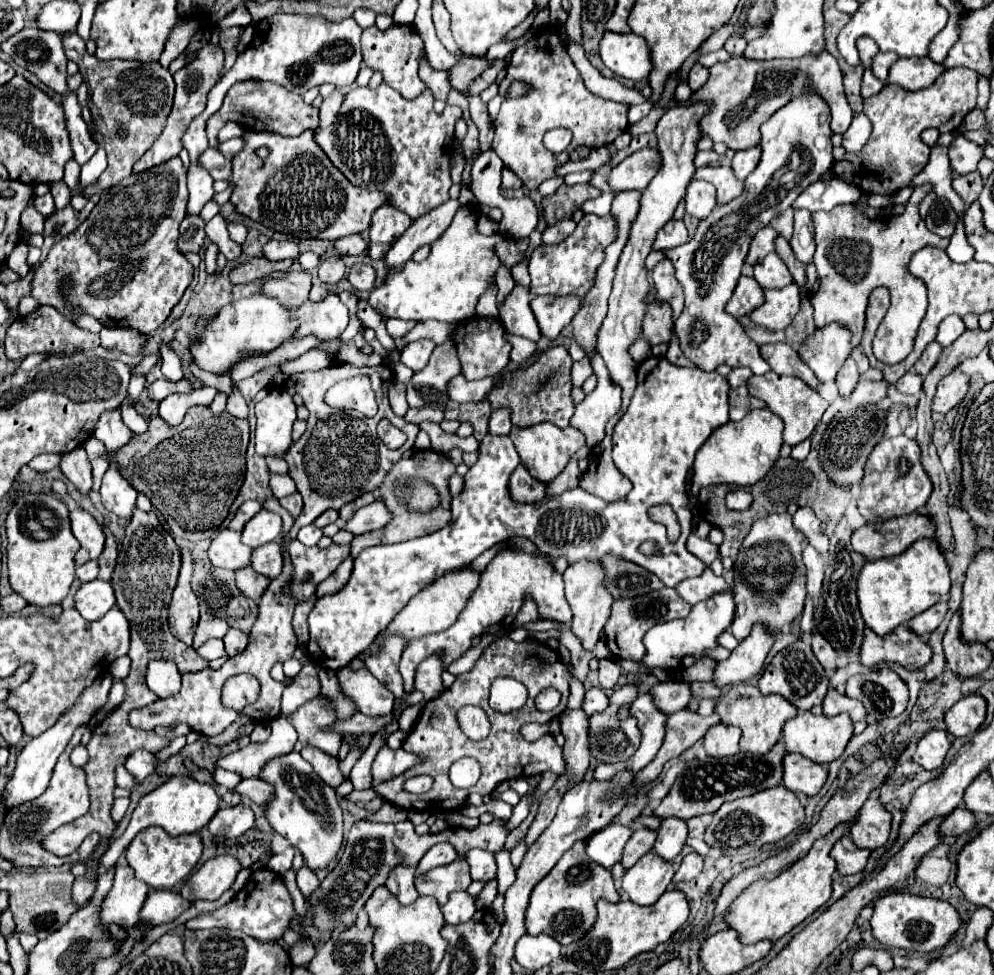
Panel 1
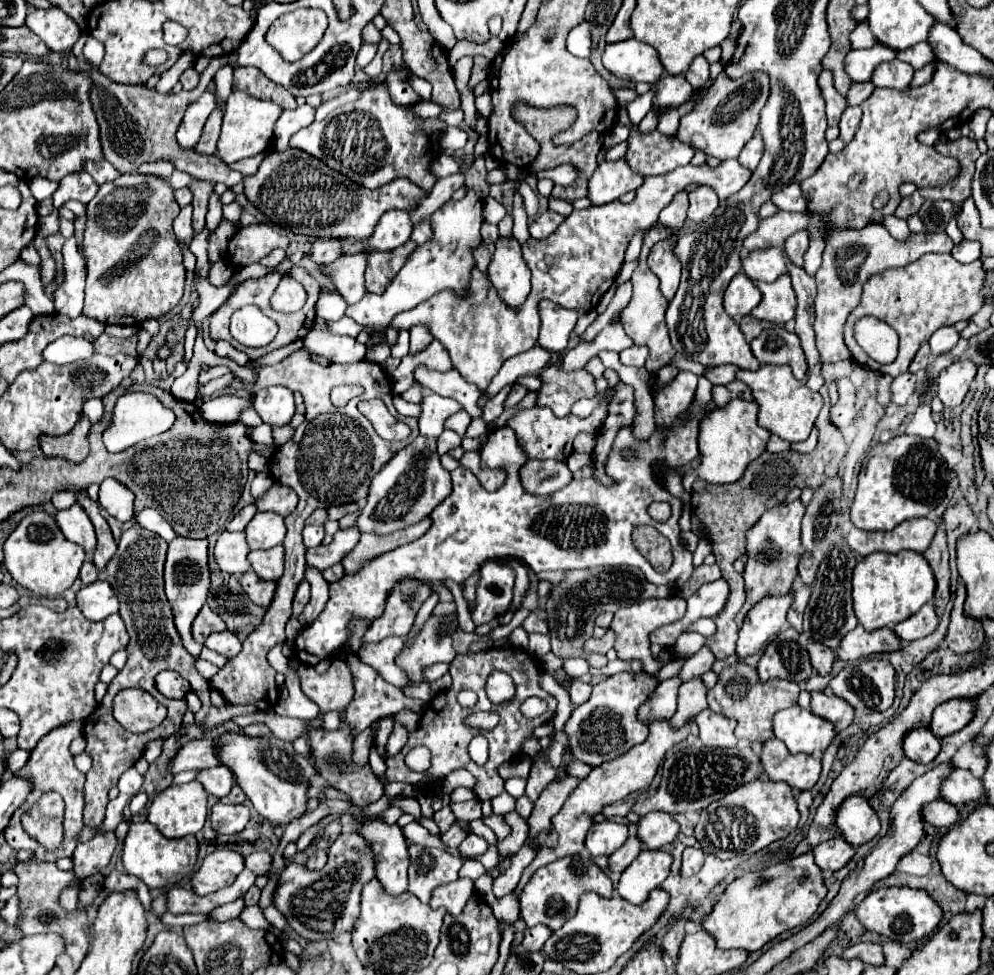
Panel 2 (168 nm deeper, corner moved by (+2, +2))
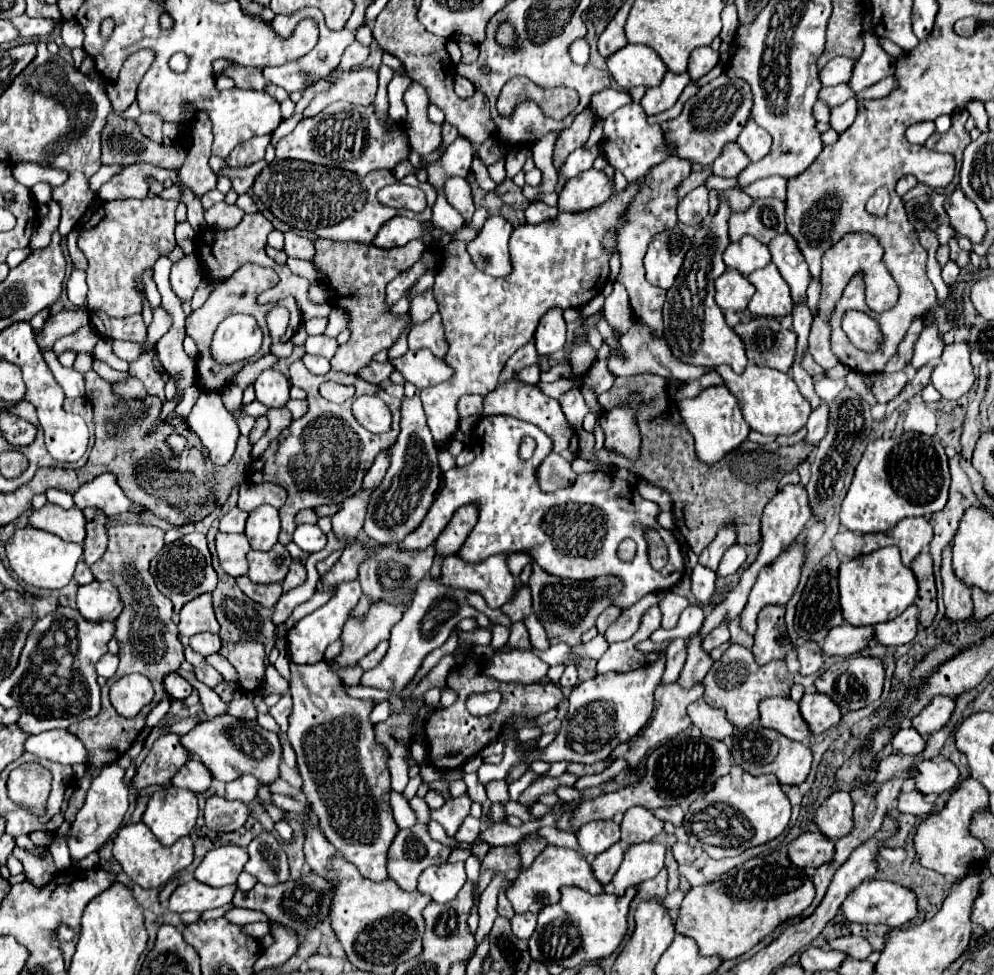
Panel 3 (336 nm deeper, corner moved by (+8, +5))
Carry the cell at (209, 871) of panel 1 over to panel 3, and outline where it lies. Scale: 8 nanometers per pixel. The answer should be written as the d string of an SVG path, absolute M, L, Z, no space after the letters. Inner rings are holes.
M238 846L214 848L200 862L200 866L194 872L194 878L212 887L236 884L236 878L242 872L242 866L246 860L248 860L248 854L244 848L238 848Z

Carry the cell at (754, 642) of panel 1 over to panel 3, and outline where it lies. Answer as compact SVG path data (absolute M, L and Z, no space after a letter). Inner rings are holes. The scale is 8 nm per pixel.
M800 536L798 542L794 542L784 554L780 554L780 558L776 558L776 562L772 562L770 566L766 566L764 570L760 570L758 574L758 580L756 584L752 586L750 590L750 596L748 596L748 604L744 606L742 614L740 614L740 628L754 636L756 634L756 618L758 618L758 612L764 608L764 606L786 606L786 602L792 598L796 586L798 586L798 580L800 580L800 568L804 564L804 538Z

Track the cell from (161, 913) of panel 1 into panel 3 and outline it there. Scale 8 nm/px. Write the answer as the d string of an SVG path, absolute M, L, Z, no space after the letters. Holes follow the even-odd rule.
M192 878L174 890L174 894L170 896L170 910L182 914L182 912L204 912L210 908L218 908L232 902L236 890L238 890L236 884L212 888Z

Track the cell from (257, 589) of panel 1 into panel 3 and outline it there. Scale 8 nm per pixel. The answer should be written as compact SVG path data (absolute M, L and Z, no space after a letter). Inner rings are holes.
M240 576L236 582L238 582L240 590L248 598L252 598L254 602L258 602L258 604L262 604L266 608L272 608L278 602L280 594L282 594L280 584L254 584L248 576Z

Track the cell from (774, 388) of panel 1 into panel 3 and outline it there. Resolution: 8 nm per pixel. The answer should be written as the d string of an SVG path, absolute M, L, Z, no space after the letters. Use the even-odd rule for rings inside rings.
M748 362L746 370L742 374L736 374L728 364L722 364L716 368L716 372L724 378L726 388L732 390L732 394L738 398L744 420L750 424L752 430L760 432L760 434L794 434L798 432L802 426L806 426L806 420L812 412L810 402L800 394L796 382L778 370L772 368L762 368L756 366L752 362Z

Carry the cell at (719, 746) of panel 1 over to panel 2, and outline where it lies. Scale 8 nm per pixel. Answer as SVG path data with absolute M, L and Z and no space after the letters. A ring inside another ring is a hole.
M710 709L700 711L694 721L700 727L700 739L708 747L736 747L736 735L734 727L736 721L728 719L724 715L712 713Z

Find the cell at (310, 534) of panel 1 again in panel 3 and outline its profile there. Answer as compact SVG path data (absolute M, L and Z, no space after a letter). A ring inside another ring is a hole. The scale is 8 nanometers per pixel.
M300 524L294 532L294 544L298 544L304 552L318 552L326 546L326 536L316 524Z

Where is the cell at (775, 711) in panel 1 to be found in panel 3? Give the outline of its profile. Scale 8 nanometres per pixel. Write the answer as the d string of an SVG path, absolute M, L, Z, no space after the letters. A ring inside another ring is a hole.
M730 646L718 662L712 664L712 670L704 678L704 700L714 708L724 708L728 714L728 720L736 728L748 728L750 724L760 720L760 700L772 698L772 696L790 696L792 688L792 674L786 668L786 662L774 660L766 666L758 666L754 662L754 656L744 646Z

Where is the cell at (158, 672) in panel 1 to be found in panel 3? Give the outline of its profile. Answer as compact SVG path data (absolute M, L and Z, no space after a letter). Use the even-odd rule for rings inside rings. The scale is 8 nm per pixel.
M176 672L164 676L164 688L166 688L166 692L168 692L172 698L176 698L176 700L184 700L184 698L190 696L190 692L192 692L190 682L188 682L186 678L182 678L180 674L176 674Z

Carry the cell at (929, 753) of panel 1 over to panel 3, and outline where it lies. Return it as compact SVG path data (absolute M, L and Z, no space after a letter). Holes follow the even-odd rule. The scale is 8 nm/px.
M902 726L892 736L892 750L894 750L894 754L916 756L916 754L922 754L924 748L926 748L926 740L912 726Z

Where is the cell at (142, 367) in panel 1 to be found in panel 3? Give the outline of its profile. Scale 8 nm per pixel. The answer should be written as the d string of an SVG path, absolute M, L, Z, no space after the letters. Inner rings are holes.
M158 258L156 266L154 266L154 282L158 284L158 292L162 294L162 308L172 318L172 326L158 340L156 352L158 352L158 358L164 366L164 370L170 376L180 374L178 388L184 390L184 388L196 384L196 362L192 358L188 358L182 348L182 340L186 336L186 332L184 332L186 314L182 312L180 300L176 298L176 292L170 286L170 280L168 280L170 268L172 268L172 262L168 258Z

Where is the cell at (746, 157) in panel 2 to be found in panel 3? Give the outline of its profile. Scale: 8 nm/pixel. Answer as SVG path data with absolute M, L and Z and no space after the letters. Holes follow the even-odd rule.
M750 118L748 124L744 126L744 130L740 132L736 144L744 150L744 154L750 158L750 162L756 162L770 152L772 136Z

